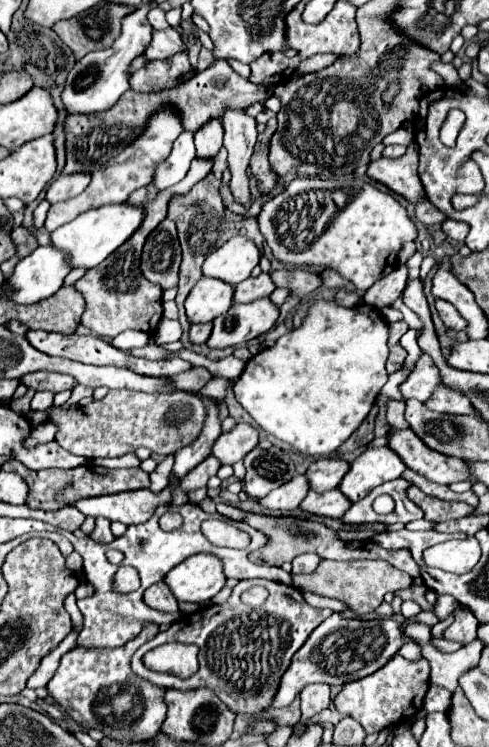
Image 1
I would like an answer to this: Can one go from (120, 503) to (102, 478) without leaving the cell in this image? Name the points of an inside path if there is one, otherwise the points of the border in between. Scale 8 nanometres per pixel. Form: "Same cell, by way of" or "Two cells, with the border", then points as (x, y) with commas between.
Two cells, with the border (73, 507), (76, 502), (86, 498), (114, 495), (150, 487)

